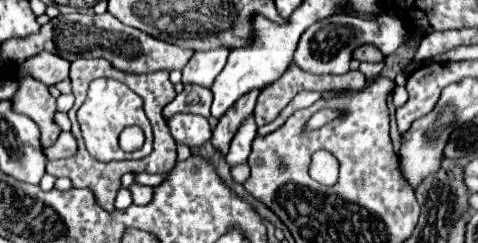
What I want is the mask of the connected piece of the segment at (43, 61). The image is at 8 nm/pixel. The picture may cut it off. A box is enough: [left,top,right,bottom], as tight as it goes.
[16,50,70,86]

